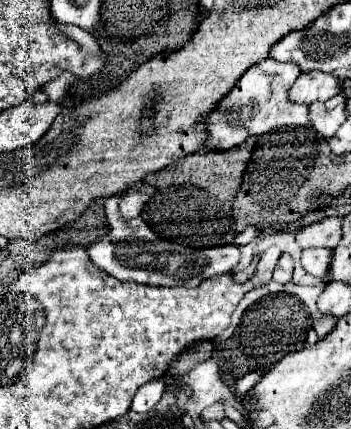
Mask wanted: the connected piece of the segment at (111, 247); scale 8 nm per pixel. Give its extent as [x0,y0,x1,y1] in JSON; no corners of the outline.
[89,197,239,287]

